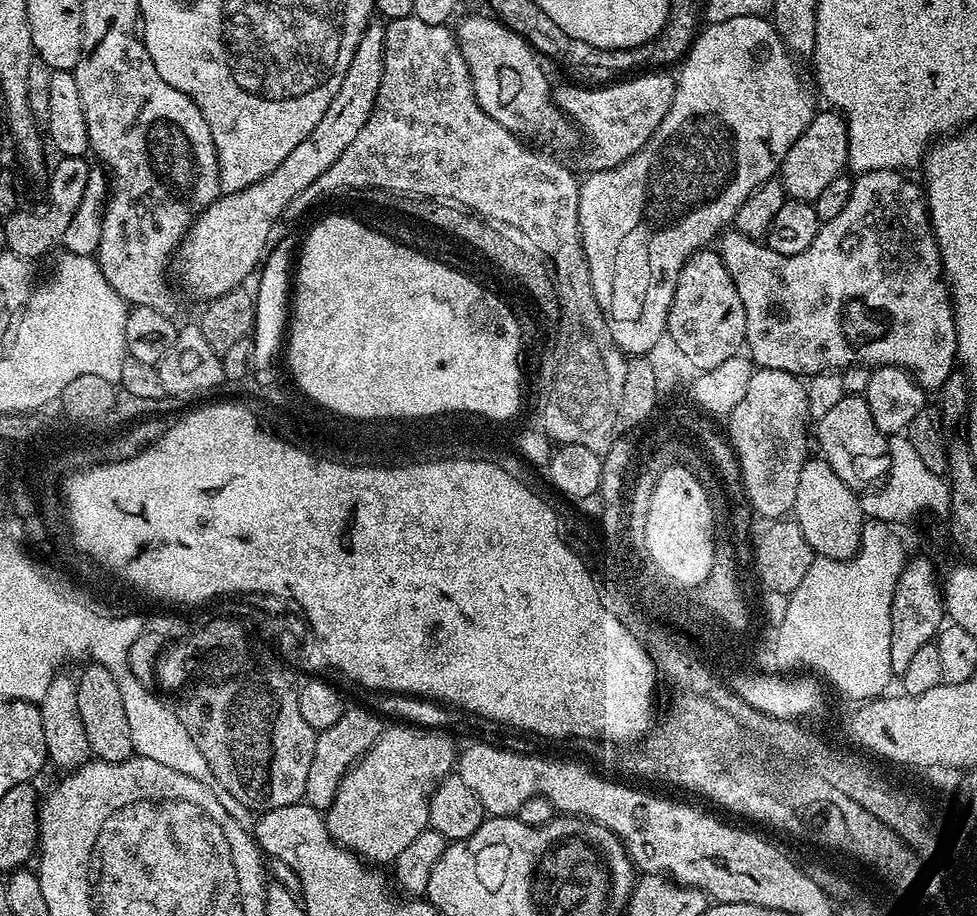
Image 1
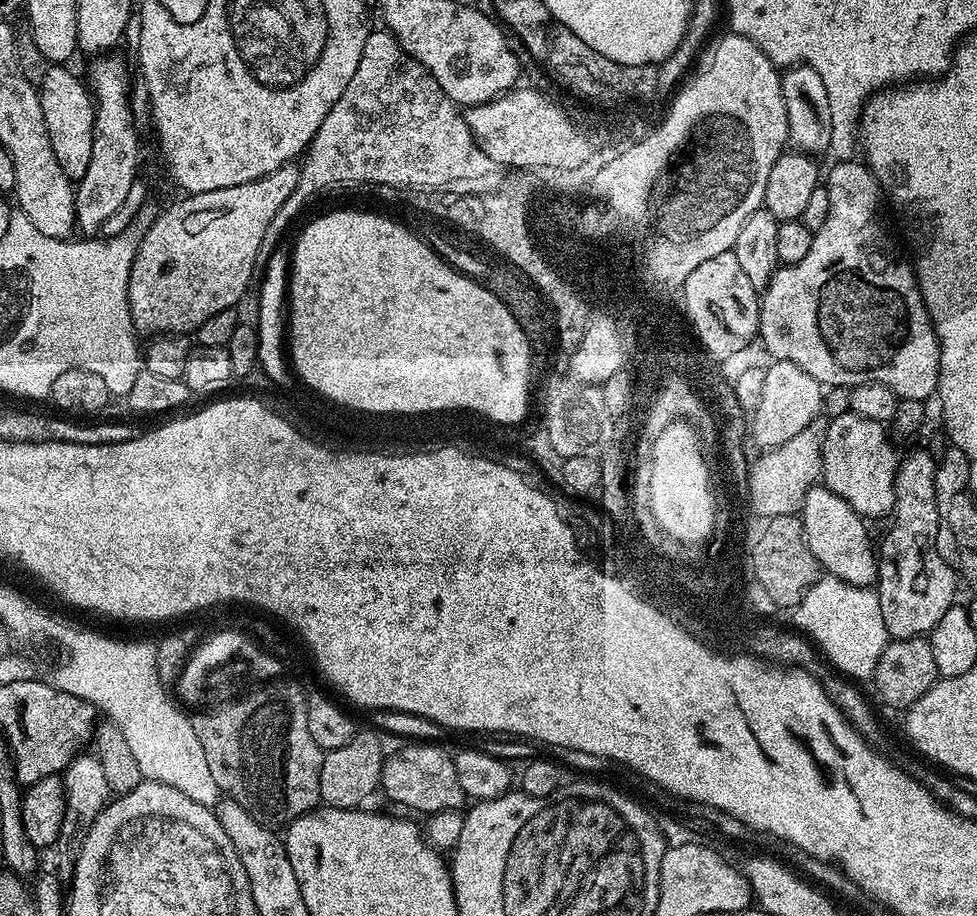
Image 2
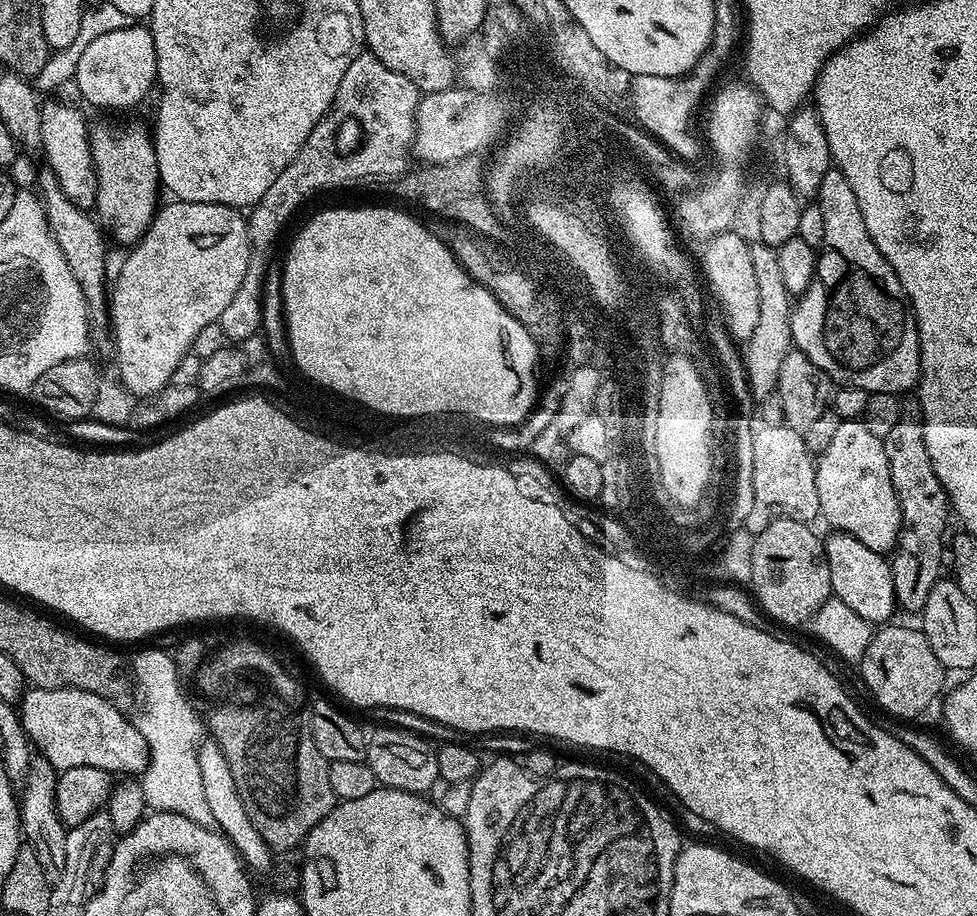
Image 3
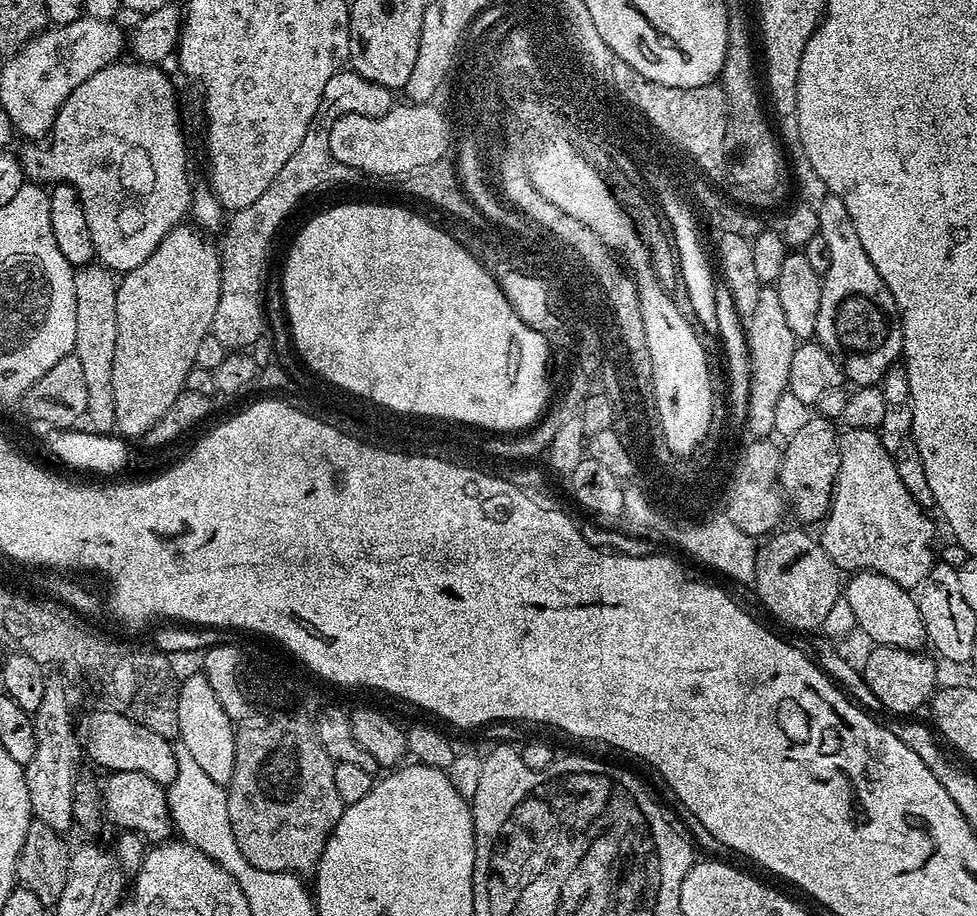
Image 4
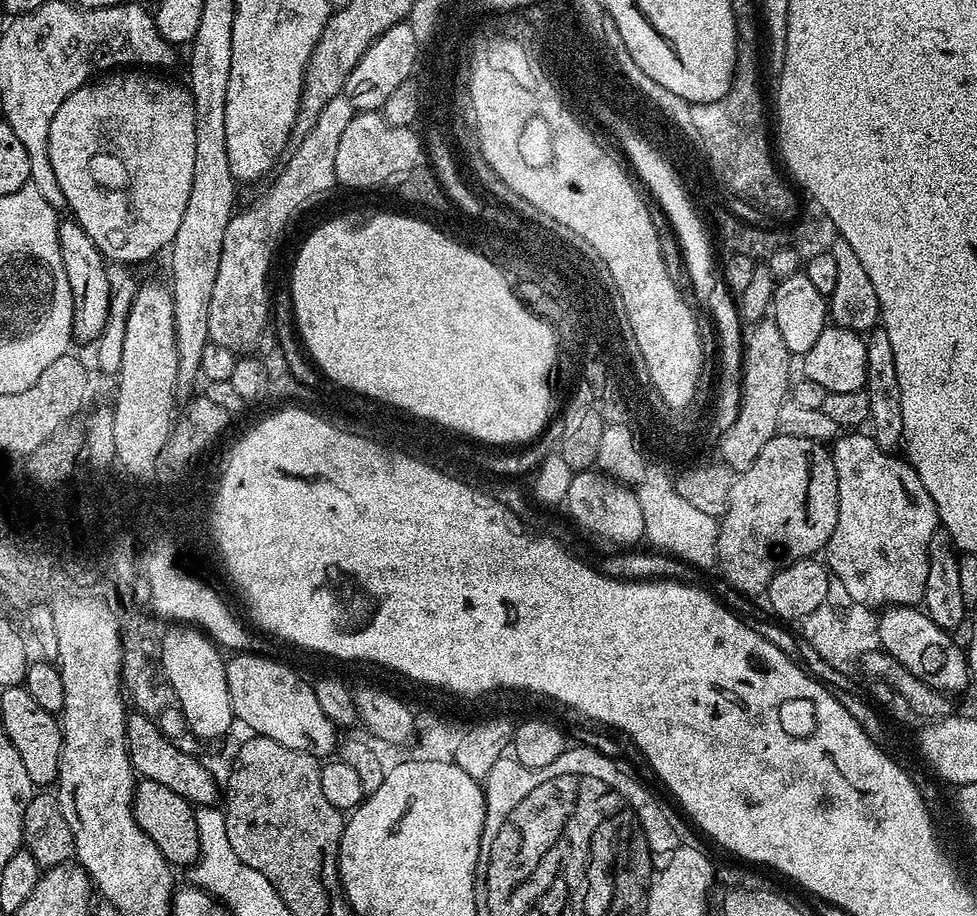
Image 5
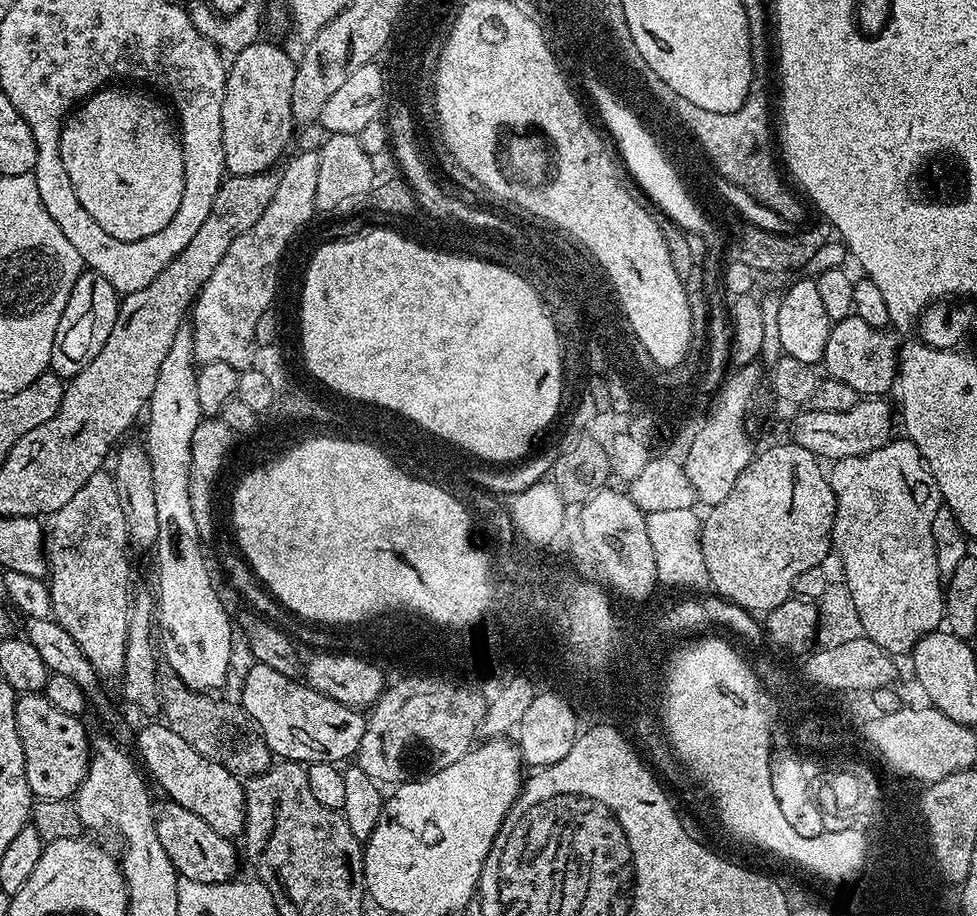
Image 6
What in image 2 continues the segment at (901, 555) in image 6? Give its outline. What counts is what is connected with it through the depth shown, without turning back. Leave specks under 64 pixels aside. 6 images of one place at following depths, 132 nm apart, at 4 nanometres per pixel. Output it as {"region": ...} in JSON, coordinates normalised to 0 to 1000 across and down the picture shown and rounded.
{"region":[[[870,448],[851,455],[843,479],[842,532],[858,539],[858,544],[866,544],[880,563],[908,564],[917,547],[915,526],[919,493],[913,488],[910,468],[904,463],[882,456]]]}

